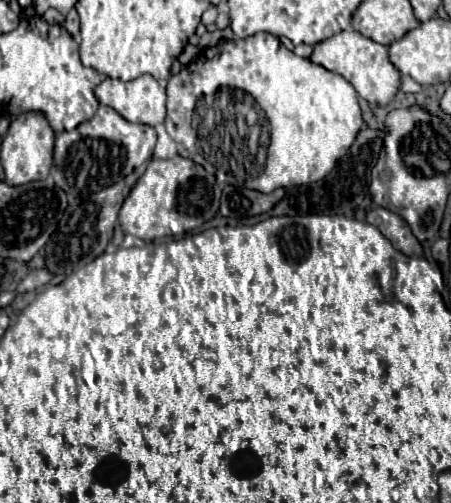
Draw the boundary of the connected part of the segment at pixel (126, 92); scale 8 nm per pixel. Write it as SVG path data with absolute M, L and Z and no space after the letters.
M142 75L134 81L104 79L94 89L96 99L102 105L116 109L130 123L160 125L166 117L166 89L150 75Z

